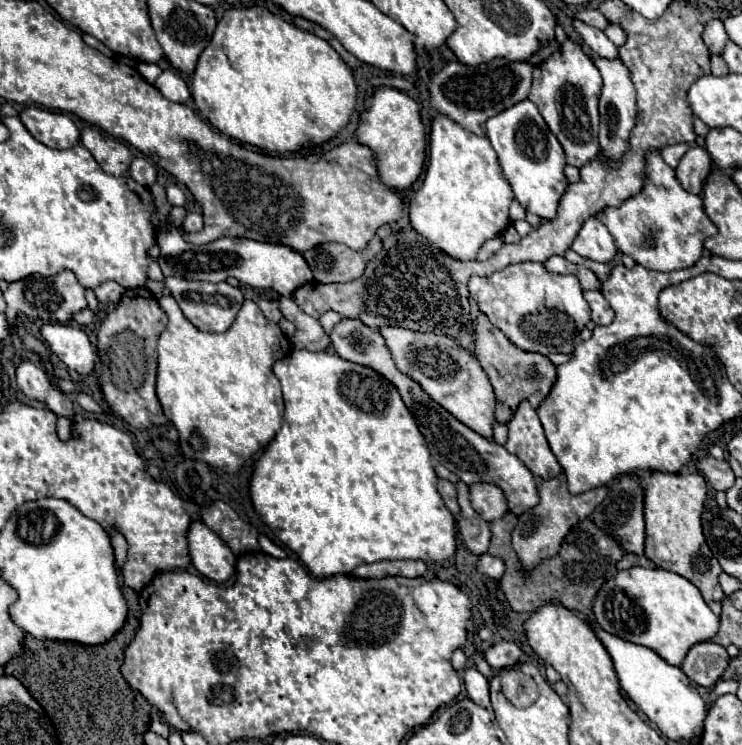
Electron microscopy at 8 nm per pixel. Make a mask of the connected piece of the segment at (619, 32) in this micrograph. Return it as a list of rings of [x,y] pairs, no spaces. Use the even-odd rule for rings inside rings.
[[[616,23],[608,25],[608,29],[606,29],[604,33],[606,33],[606,37],[608,37],[616,47],[622,47],[624,41],[626,41],[626,33],[624,33],[624,29],[622,29],[620,25],[616,25]]]

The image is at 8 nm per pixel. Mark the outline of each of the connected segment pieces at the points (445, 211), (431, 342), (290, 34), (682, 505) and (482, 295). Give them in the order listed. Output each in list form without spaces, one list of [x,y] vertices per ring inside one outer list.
[[[446,115],[432,121],[430,163],[424,183],[410,201],[410,225],[430,245],[460,261],[474,261],[486,239],[498,237],[508,225],[508,207],[514,199],[496,151],[486,137],[478,137]]]
[[[380,327],[378,333],[384,337],[384,343],[392,353],[392,361],[400,373],[412,377],[440,407],[452,413],[458,421],[482,437],[492,439],[496,397],[484,369],[478,365],[472,353],[462,349],[454,339],[440,337],[436,333],[420,333],[400,327]]]
[[[230,9],[218,21],[212,41],[200,53],[192,75],[192,99],[204,119],[224,135],[272,153],[290,153],[308,143],[334,139],[356,109],[356,81],[328,41],[300,31],[268,9]]]
[[[634,473],[638,485],[644,489],[644,517],[646,517],[646,557],[656,563],[656,567],[662,567],[666,571],[678,573],[692,581],[704,595],[706,603],[722,601],[724,593],[718,585],[718,575],[722,573],[720,563],[712,555],[712,551],[706,545],[706,539],[702,535],[702,523],[700,515],[706,501],[706,481],[700,473],[682,473],[682,475],[668,475],[668,473]]]
[[[524,261],[508,265],[488,277],[472,277],[468,281],[468,291],[492,325],[522,351],[542,355],[572,353],[582,341],[580,331],[590,321],[590,307],[578,279],[572,275],[550,273],[542,263]]]

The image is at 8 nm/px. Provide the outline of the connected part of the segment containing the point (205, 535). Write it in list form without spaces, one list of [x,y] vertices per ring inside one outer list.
[[[192,521],[188,527],[188,551],[192,565],[210,581],[224,583],[234,575],[236,555],[226,541],[204,521]]]

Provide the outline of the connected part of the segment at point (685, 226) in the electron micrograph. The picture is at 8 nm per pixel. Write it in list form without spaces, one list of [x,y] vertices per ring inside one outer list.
[[[660,149],[646,153],[646,179],[638,195],[620,207],[606,207],[596,217],[608,227],[616,247],[638,265],[654,271],[676,271],[692,267],[704,249],[704,239],[716,235],[716,225],[704,213],[702,197],[688,193],[676,179],[676,171],[664,163]]]

